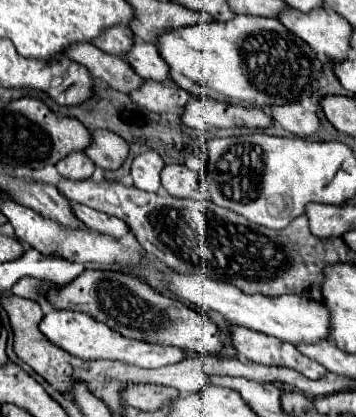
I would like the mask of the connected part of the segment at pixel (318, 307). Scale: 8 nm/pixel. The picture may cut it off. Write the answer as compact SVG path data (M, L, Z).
M165 270L165 278L169 282L169 290L173 296L179 300L189 300L205 310L215 310L225 316L235 326L243 326L255 332L263 332L267 336L279 338L281 342L289 342L293 346L297 344L317 344L321 340L329 340L331 334L331 314L327 306L321 302L295 296L295 294L285 294L277 298L261 296L261 294L245 294L235 286L229 286L225 282L215 282L207 276L201 274L177 274L173 270Z

